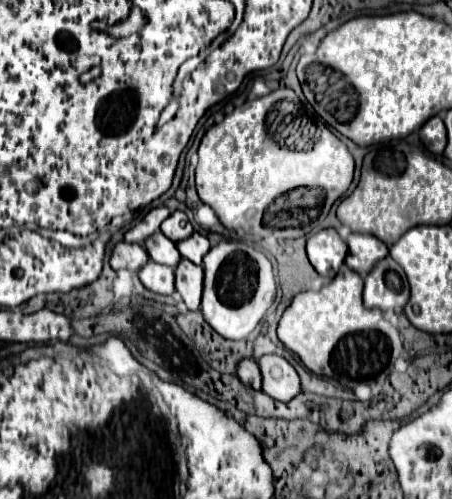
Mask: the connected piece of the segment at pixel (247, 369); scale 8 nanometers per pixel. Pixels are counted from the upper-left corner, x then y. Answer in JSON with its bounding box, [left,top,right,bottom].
[237,358,261,390]

